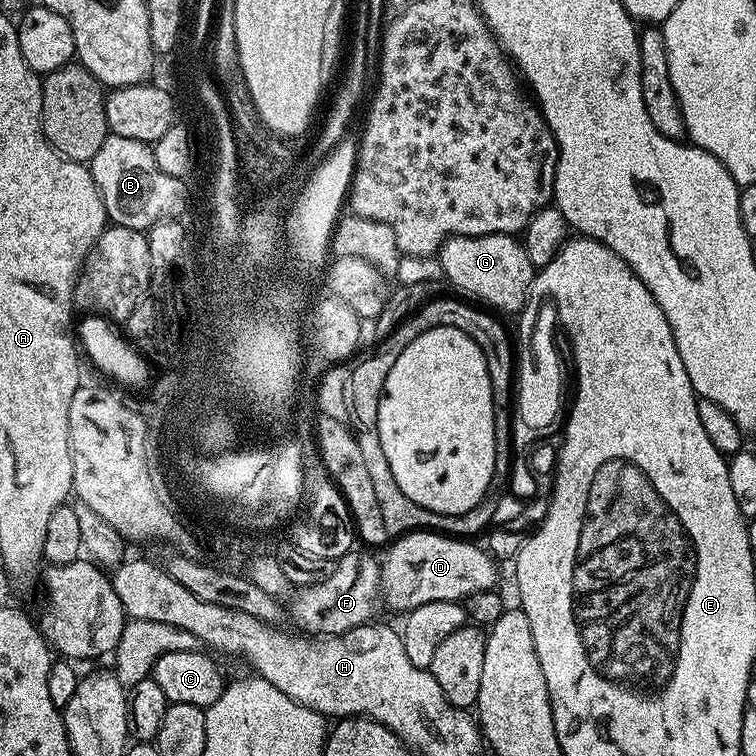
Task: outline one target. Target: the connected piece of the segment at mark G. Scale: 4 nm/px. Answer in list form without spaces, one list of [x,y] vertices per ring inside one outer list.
[[[486,234],[485,236],[449,236],[440,246],[438,259],[443,272],[443,279],[449,285],[461,288],[463,295],[468,298],[477,296],[485,300],[489,309],[501,308],[504,312],[519,313],[527,301],[528,290],[532,284],[534,269],[526,254],[523,243],[515,235]]]

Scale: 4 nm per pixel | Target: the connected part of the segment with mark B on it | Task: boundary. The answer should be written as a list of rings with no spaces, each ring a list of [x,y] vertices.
[[[109,134],[90,161],[92,177],[104,203],[105,217],[112,224],[147,230],[157,221],[176,218],[186,204],[186,184],[181,177],[166,174],[145,141]]]

